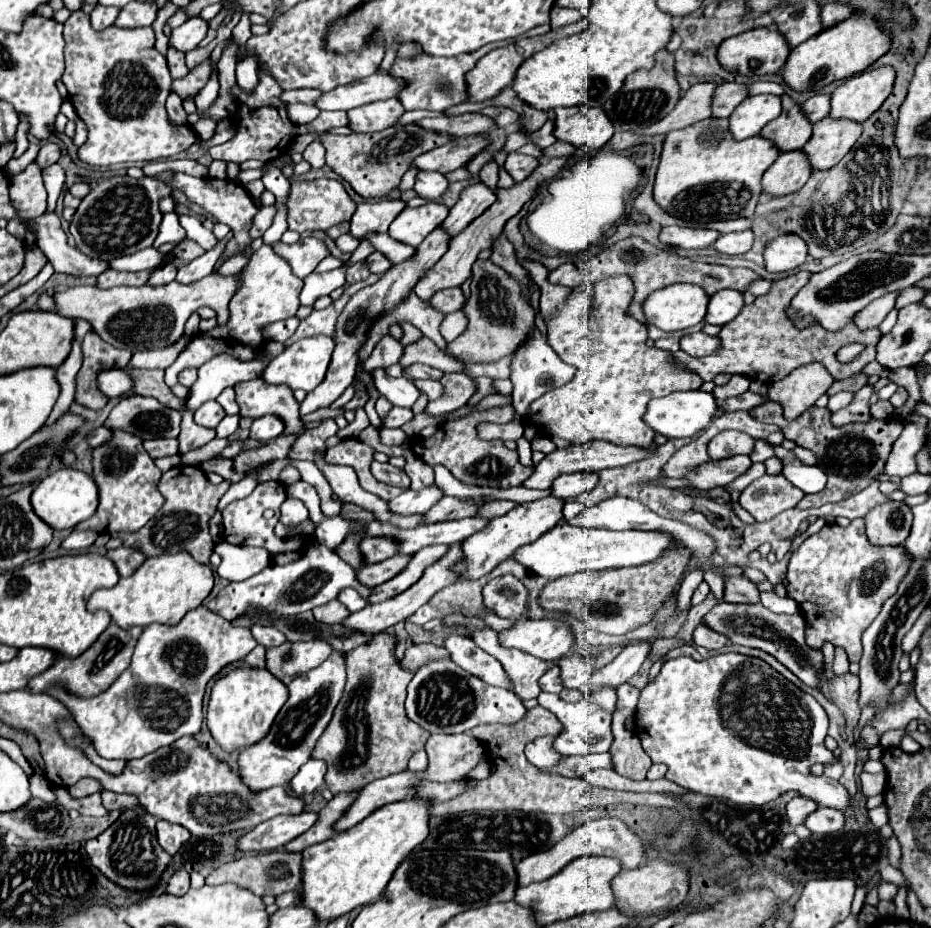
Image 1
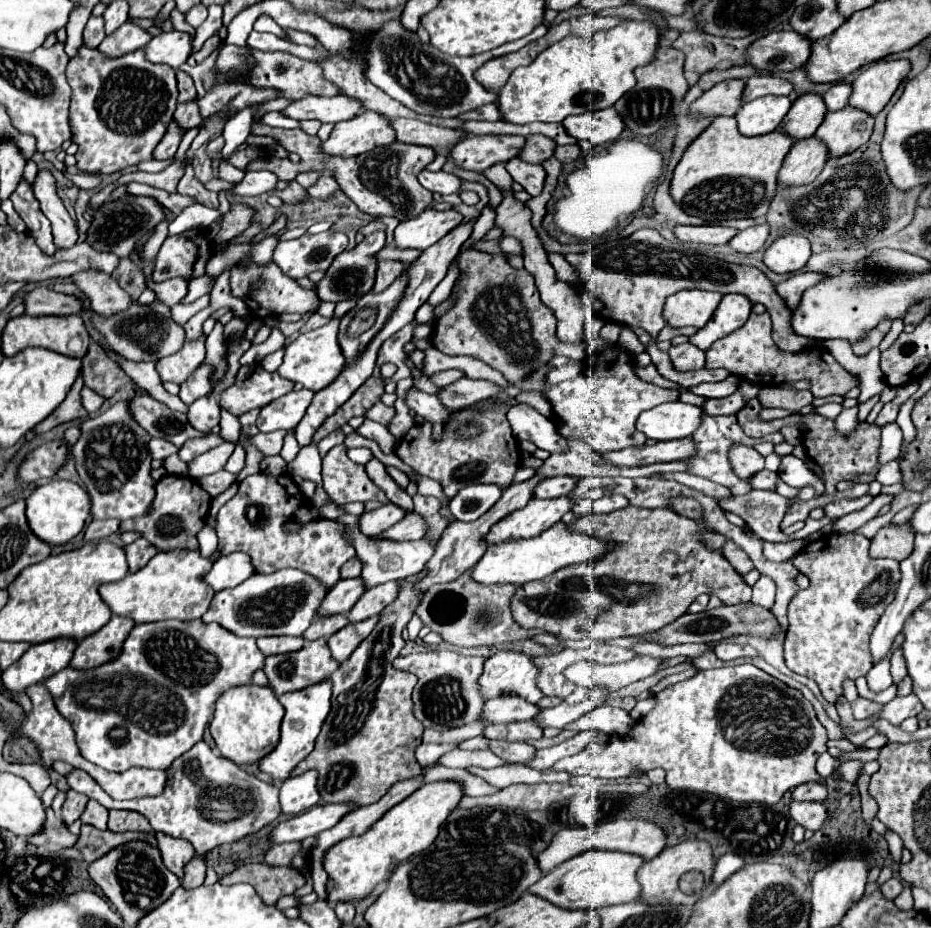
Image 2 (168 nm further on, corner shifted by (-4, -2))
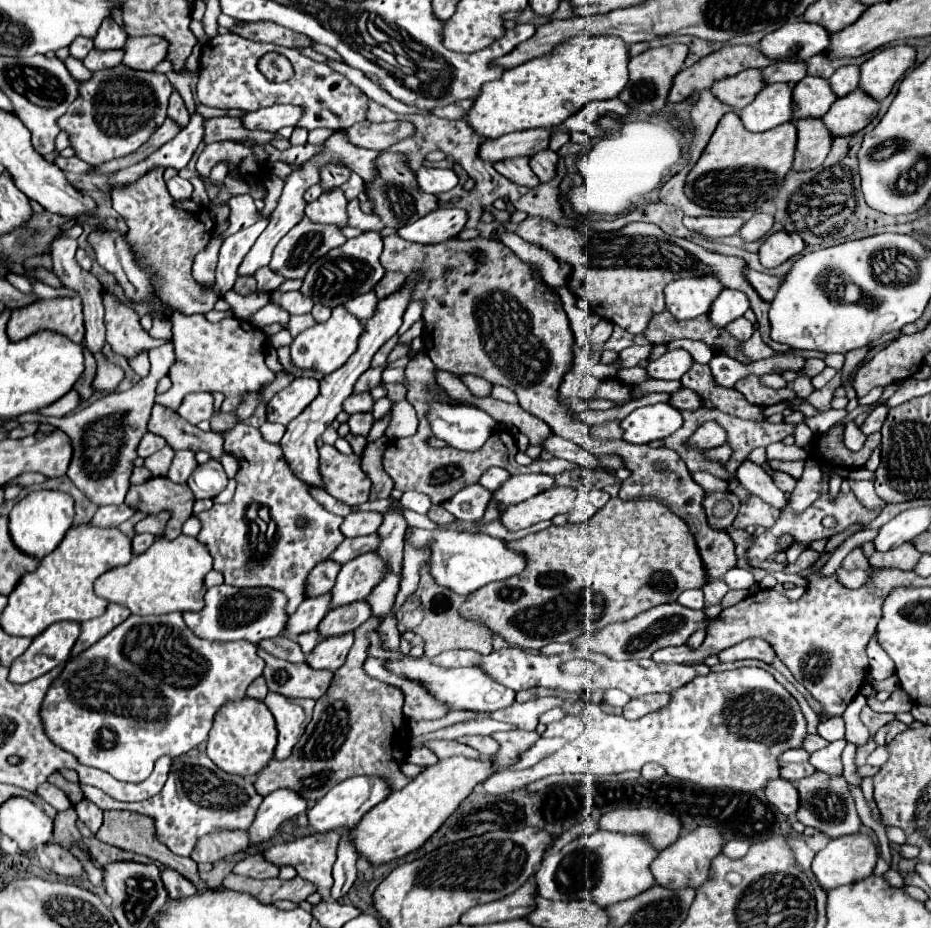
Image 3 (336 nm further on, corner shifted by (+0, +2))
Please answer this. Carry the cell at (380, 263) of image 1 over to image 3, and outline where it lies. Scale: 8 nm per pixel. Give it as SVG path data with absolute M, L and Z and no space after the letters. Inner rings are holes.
M387 273L379 283L377 283L377 289L375 289L375 295L379 299L385 299L393 293L397 293L405 283L405 277L401 277L399 273Z

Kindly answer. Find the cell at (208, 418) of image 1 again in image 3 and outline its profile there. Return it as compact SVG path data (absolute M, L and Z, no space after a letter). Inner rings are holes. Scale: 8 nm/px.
M189 393L179 405L177 413L187 419L191 425L197 425L203 419L213 417L213 395L211 393Z

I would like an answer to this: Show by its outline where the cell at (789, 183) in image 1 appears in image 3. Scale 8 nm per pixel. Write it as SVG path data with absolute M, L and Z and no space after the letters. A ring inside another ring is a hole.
M813 117L795 119L795 127L799 137L797 137L797 153L795 153L793 169L805 171L823 165L833 143L829 129L823 125L821 119L813 119Z

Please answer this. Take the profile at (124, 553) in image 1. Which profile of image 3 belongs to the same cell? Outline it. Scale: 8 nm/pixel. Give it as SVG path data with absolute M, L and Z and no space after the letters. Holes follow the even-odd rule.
M137 533L133 537L133 553L139 555L139 553L147 551L153 545L153 541L155 541L155 537L151 533Z

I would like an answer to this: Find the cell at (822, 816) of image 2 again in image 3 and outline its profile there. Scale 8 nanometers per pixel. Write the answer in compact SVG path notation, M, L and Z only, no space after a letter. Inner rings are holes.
M773 779L765 785L765 797L771 805L775 805L783 815L787 815L791 821L797 813L797 789L793 783L785 779Z

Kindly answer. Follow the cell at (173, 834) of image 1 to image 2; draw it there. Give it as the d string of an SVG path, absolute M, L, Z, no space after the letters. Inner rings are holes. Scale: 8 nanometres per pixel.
M155 833L155 839L157 839L157 847L163 855L163 863L173 871L177 873L177 877L181 877L183 873L183 865L189 863L195 855L195 849L189 841L185 839L177 839L177 837L169 837L165 833Z

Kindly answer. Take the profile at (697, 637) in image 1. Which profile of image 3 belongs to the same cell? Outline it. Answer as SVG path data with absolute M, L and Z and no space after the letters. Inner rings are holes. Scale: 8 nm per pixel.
M745 639L725 651L719 653L721 661L741 661L741 659L759 659L765 661L769 665L773 665L775 653L771 649L771 645L763 639Z

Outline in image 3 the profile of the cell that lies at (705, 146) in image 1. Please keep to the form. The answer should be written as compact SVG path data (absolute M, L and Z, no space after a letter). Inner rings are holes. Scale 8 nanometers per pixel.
M727 113L701 159L687 177L685 193L697 205L705 205L717 211L759 211L761 205L773 199L793 165L793 153L797 145L797 129L789 121L777 129L765 133L751 133L743 127L737 113Z

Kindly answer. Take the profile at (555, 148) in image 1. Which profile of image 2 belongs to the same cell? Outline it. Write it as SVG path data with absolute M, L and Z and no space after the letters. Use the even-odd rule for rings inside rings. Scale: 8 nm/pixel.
M563 145L563 147L555 147L555 157L557 157L561 163L573 163L579 155L581 155L579 145Z

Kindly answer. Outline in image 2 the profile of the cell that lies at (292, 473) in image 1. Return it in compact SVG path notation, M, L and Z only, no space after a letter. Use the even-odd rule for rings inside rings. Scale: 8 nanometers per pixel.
M289 433L287 437L285 437L285 445L283 445L283 449L281 449L281 457L287 461L287 463L291 463L295 457L297 457L297 453L301 451L301 447L299 447L299 443L297 443L297 439L295 439L295 435L293 433Z

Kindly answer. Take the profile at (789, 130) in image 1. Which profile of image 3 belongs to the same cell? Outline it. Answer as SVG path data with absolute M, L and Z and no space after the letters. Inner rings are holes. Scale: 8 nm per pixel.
M807 75L793 89L795 119L801 117L823 117L829 107L835 103L837 95L833 93L827 79Z

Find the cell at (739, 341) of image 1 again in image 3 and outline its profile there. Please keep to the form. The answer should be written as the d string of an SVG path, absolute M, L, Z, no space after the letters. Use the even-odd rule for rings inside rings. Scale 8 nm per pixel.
M741 317L737 321L731 321L725 329L739 341L747 341L751 337L751 333L753 333L753 325L745 317Z

